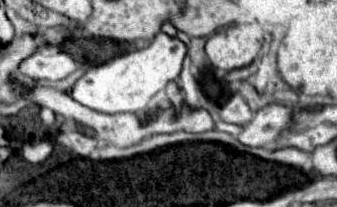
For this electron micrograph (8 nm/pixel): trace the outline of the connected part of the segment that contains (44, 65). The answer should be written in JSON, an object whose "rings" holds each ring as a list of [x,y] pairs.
{"rings":[[[46,48],[20,64],[20,72],[34,80],[62,80],[78,70],[78,62],[60,48]]]}

